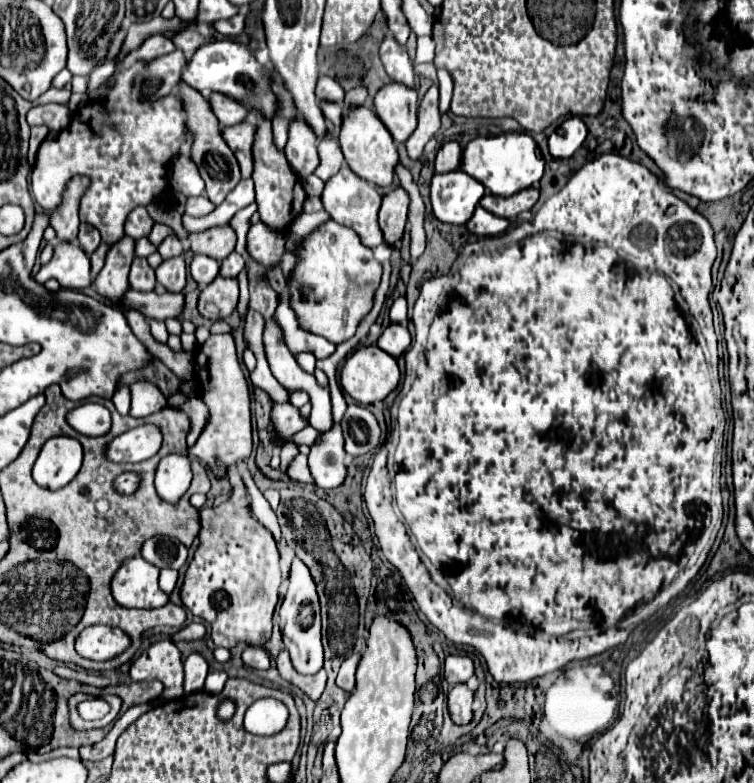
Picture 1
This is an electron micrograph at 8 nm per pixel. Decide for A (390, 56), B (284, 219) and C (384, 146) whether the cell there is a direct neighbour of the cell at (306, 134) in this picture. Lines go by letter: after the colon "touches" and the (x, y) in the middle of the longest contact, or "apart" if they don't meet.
A: apart
B: touches (290, 165)
C: apart

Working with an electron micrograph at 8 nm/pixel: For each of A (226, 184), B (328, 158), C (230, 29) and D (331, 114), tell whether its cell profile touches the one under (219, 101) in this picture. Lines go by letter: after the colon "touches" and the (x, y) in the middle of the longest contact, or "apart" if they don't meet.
A: touches (212, 112)
B: apart
C: apart
D: apart

